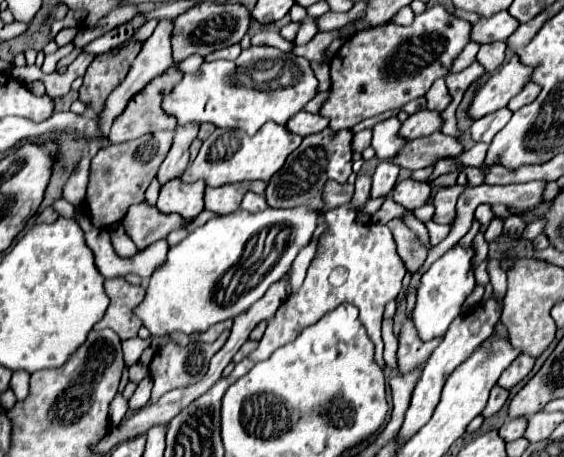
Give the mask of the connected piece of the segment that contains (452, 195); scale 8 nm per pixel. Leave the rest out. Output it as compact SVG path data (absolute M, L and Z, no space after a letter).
M456 184L452 187L439 188L433 194L433 198L431 198L431 202L435 206L435 218L433 218L433 222L447 224L447 226L453 224L453 220L457 216L456 202L465 188L466 186Z

